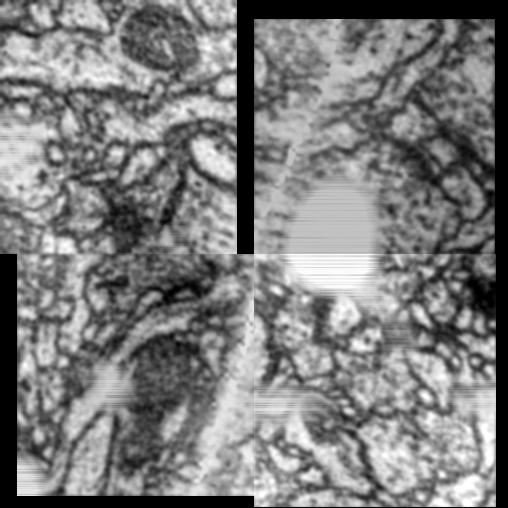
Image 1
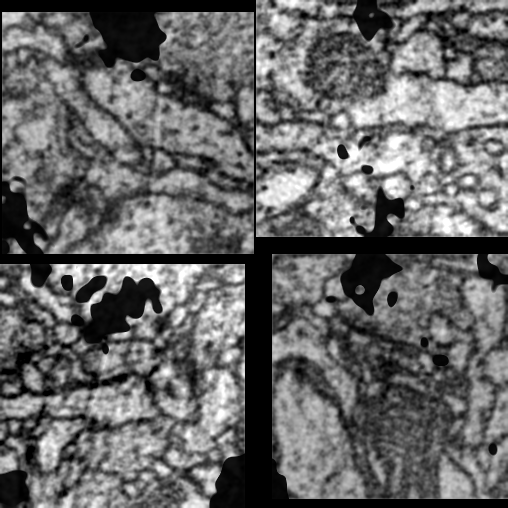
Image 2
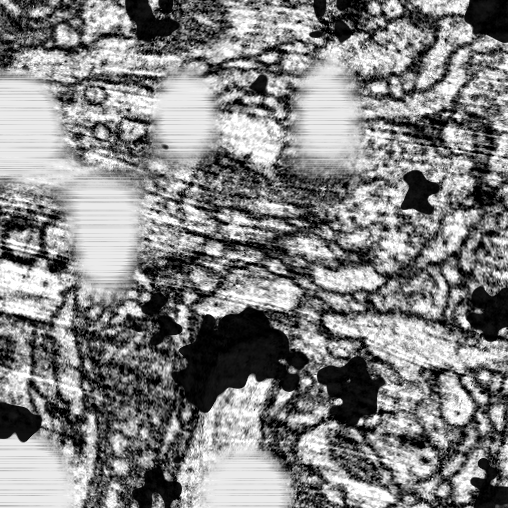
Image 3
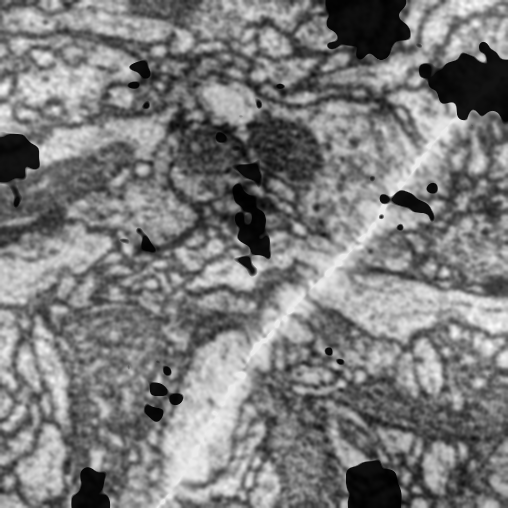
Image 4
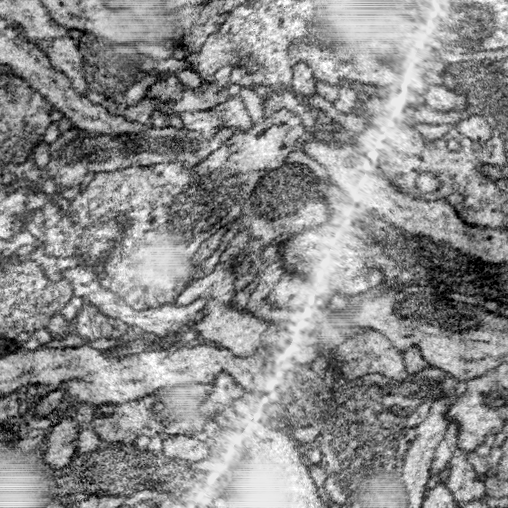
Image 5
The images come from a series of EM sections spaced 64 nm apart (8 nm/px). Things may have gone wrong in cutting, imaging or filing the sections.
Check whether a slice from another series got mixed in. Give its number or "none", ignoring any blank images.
none

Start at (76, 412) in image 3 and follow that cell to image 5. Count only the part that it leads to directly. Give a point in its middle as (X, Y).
(418, 459)

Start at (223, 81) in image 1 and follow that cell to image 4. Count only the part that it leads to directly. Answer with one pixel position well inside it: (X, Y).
(274, 45)

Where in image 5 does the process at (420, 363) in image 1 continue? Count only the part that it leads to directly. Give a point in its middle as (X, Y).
(60, 445)

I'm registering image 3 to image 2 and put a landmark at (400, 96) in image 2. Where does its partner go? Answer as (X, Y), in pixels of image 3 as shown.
(124, 55)

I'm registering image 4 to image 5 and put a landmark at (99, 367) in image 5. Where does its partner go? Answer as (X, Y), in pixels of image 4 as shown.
(391, 297)

